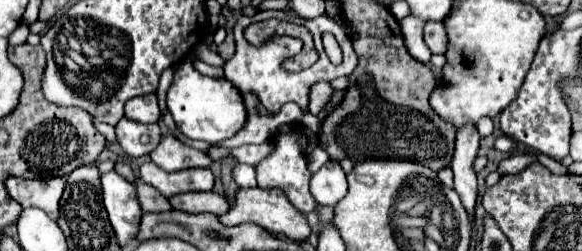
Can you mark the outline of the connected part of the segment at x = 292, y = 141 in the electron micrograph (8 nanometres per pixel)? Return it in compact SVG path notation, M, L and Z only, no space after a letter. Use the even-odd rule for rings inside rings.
M283 124L277 130L277 138L273 138L273 150L263 158L263 162L255 168L257 170L257 185L259 188L281 188L289 196L291 204L301 210L303 214L309 214L315 210L315 200L309 192L309 178L311 172L307 168L307 154L303 152L299 144L299 130L301 124Z

